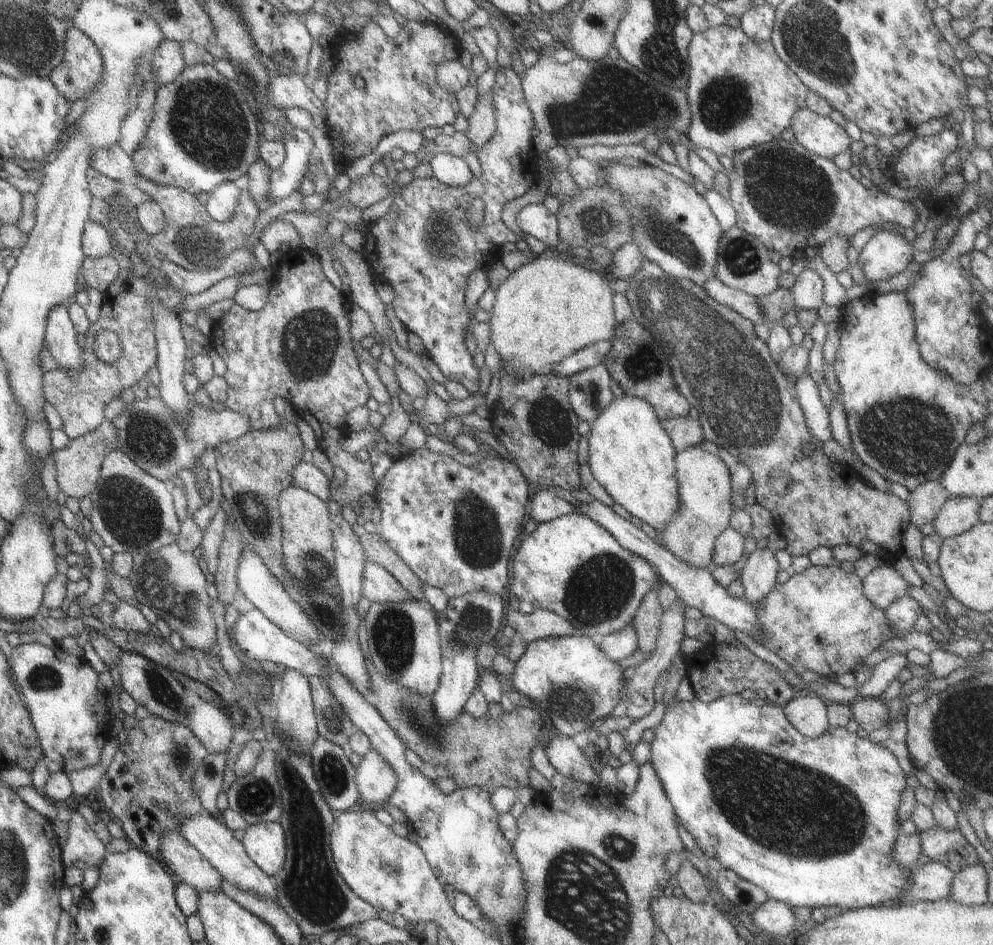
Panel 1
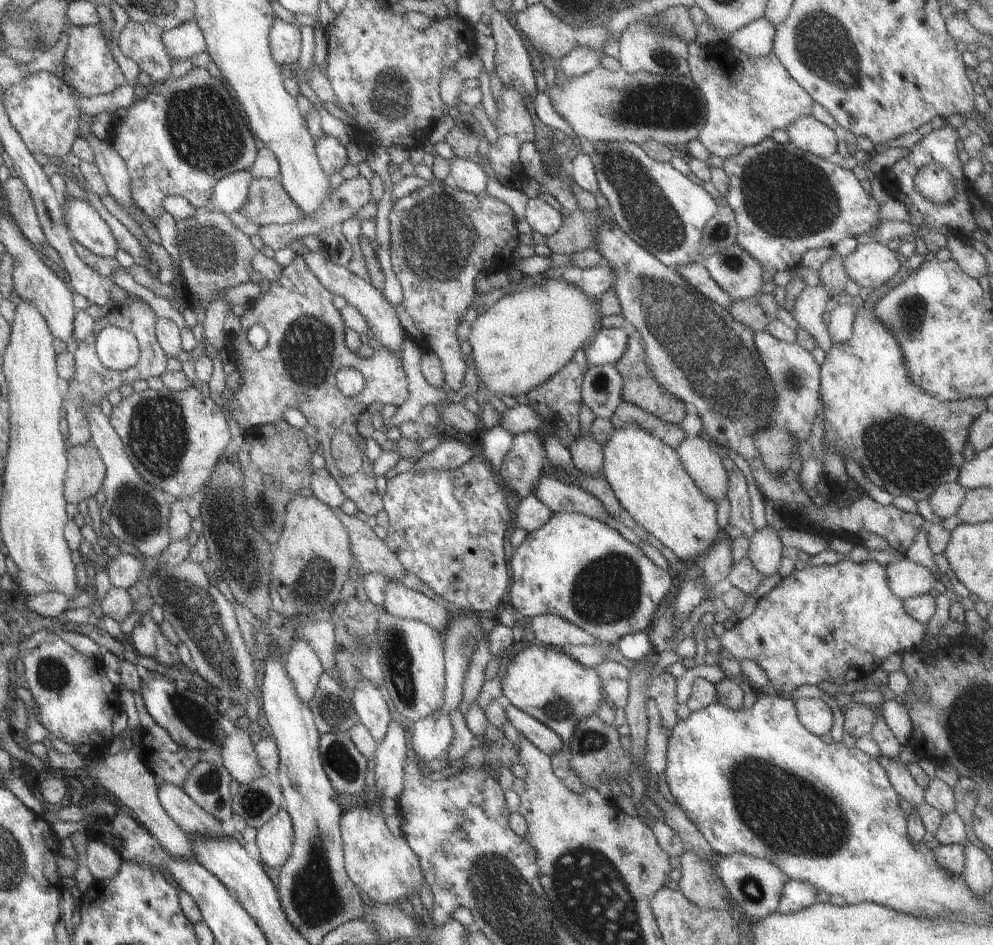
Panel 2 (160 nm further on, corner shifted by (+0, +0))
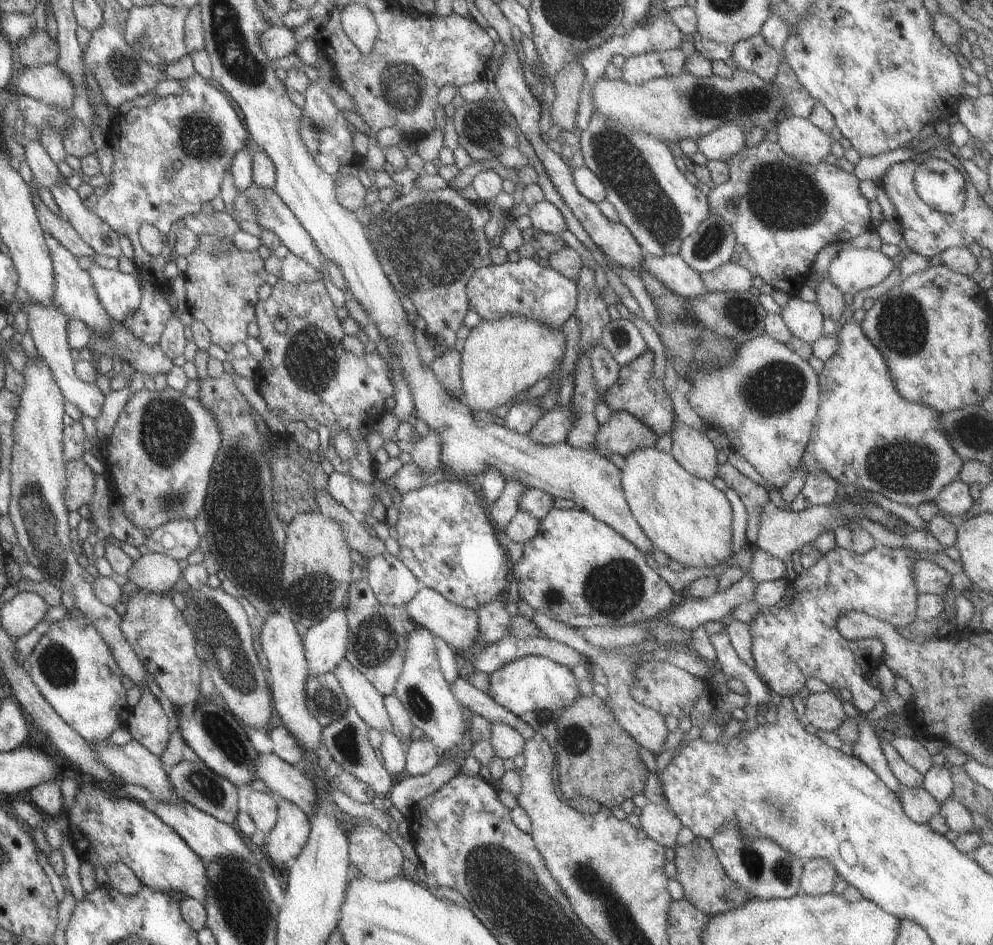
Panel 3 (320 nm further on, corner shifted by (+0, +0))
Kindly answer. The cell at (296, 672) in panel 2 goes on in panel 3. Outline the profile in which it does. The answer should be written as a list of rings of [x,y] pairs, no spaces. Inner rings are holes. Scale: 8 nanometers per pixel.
[[[337,607],[315,626],[301,632],[301,642],[309,675],[333,671],[345,659],[348,620],[342,607]]]

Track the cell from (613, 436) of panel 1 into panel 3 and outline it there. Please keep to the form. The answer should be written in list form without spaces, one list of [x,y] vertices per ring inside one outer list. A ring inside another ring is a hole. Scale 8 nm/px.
[[[645,447],[635,449],[633,452],[627,453],[624,457],[623,468],[620,470],[620,485],[623,491],[625,502],[630,510],[631,516],[635,519],[635,522],[639,525],[639,528],[643,531],[645,537],[647,537],[654,548],[658,548],[665,556],[668,556],[671,560],[679,562],[683,566],[703,567],[717,569],[717,571],[725,565],[726,560],[733,555],[729,544],[731,542],[731,509],[729,502],[725,499],[725,495],[717,490],[717,488],[711,485],[710,481],[700,479],[699,477],[689,474],[686,470],[683,470],[673,460],[673,457],[668,452],[657,451],[654,447]]]

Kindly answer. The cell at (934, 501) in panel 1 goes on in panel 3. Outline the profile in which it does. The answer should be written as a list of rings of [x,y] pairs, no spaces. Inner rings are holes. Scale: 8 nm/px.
[[[955,479],[941,488],[934,502],[943,515],[950,517],[958,514],[965,515],[973,504],[973,499],[969,495],[968,485]]]

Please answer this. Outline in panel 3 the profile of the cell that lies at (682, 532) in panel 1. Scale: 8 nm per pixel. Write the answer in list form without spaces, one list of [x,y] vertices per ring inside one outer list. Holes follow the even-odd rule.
[[[675,420],[671,428],[668,453],[689,474],[711,481],[716,466],[713,444],[703,431]]]

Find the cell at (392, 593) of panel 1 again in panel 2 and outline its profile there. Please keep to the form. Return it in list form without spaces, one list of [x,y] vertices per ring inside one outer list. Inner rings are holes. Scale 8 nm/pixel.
[[[394,579],[385,584],[381,606],[392,616],[406,620],[419,620],[441,633],[447,627],[446,609],[437,601],[431,601],[425,594],[409,590]]]

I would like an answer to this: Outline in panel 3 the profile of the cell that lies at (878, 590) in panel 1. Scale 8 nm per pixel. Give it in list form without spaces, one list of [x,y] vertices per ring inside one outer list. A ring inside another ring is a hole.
[[[917,559],[912,566],[912,575],[919,593],[944,596],[951,585],[951,574],[929,559]]]

